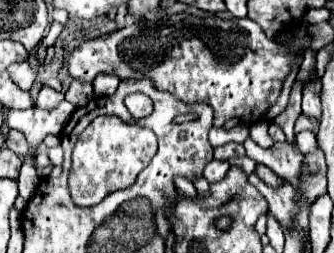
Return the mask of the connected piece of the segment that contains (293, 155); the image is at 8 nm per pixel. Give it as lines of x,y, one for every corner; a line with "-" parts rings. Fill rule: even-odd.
248,138
244,142
244,148
246,148
246,156
250,156
254,162
266,164
270,170
284,176
300,192
298,174
302,174
304,154
298,152
296,144
292,144
292,142
274,142
272,148
262,148
252,138

